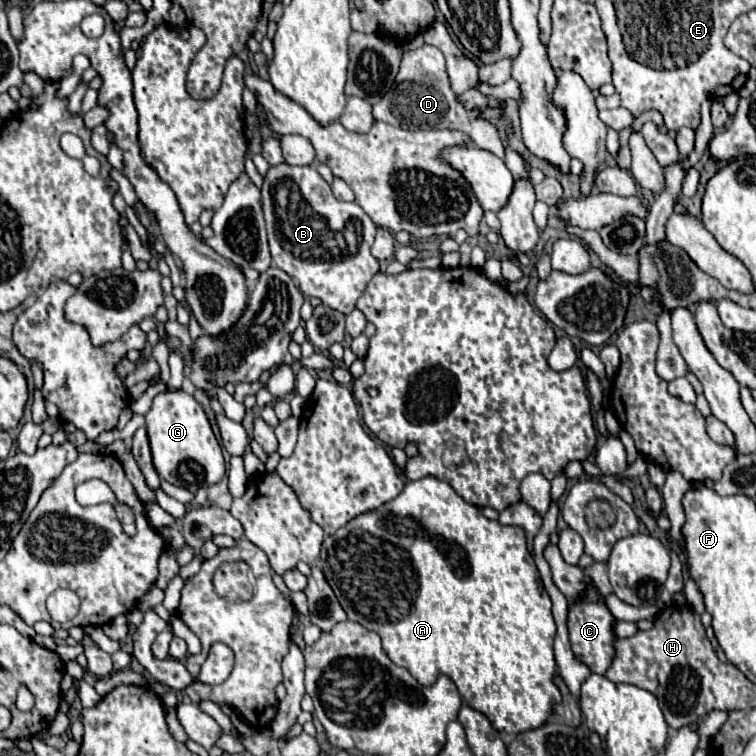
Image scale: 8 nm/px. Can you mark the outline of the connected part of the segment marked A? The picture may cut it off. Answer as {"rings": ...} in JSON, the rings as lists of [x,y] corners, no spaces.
{"rings":[[[425,475],[417,481],[407,481],[403,491],[395,499],[383,503],[379,509],[353,517],[337,533],[325,537],[319,565],[325,573],[325,579],[333,587],[337,599],[341,601],[341,607],[345,609],[349,621],[355,621],[363,625],[365,629],[375,631],[383,641],[383,649],[389,655],[389,659],[395,665],[405,667],[421,685],[429,687],[437,681],[439,675],[447,675],[457,685],[463,701],[475,711],[483,713],[491,721],[493,729],[497,729],[499,733],[519,735],[523,731],[541,727],[553,715],[553,705],[561,701],[561,693],[557,693],[557,687],[553,685],[553,673],[557,671],[555,657],[553,657],[555,621],[551,615],[551,599],[539,581],[535,561],[531,553],[527,551],[525,533],[521,533],[521,529],[507,527],[507,525],[501,525],[499,521],[491,521],[483,517],[481,509],[463,501],[445,481],[439,481],[433,475]]]}

